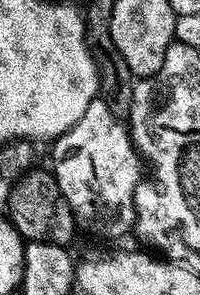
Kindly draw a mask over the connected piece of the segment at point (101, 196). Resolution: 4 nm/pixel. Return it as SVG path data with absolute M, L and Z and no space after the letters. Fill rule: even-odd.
M97 99L89 103L89 107L85 107L85 115L77 119L73 128L53 141L55 145L55 150L51 153L52 159L55 160L53 172L61 187L61 195L65 195L78 228L88 229L99 237L123 237L127 232L130 234L134 230L136 218L134 192L145 177L141 154L135 148L135 142L131 140L128 126L124 122L122 125L119 121L122 120L109 108L106 101Z

